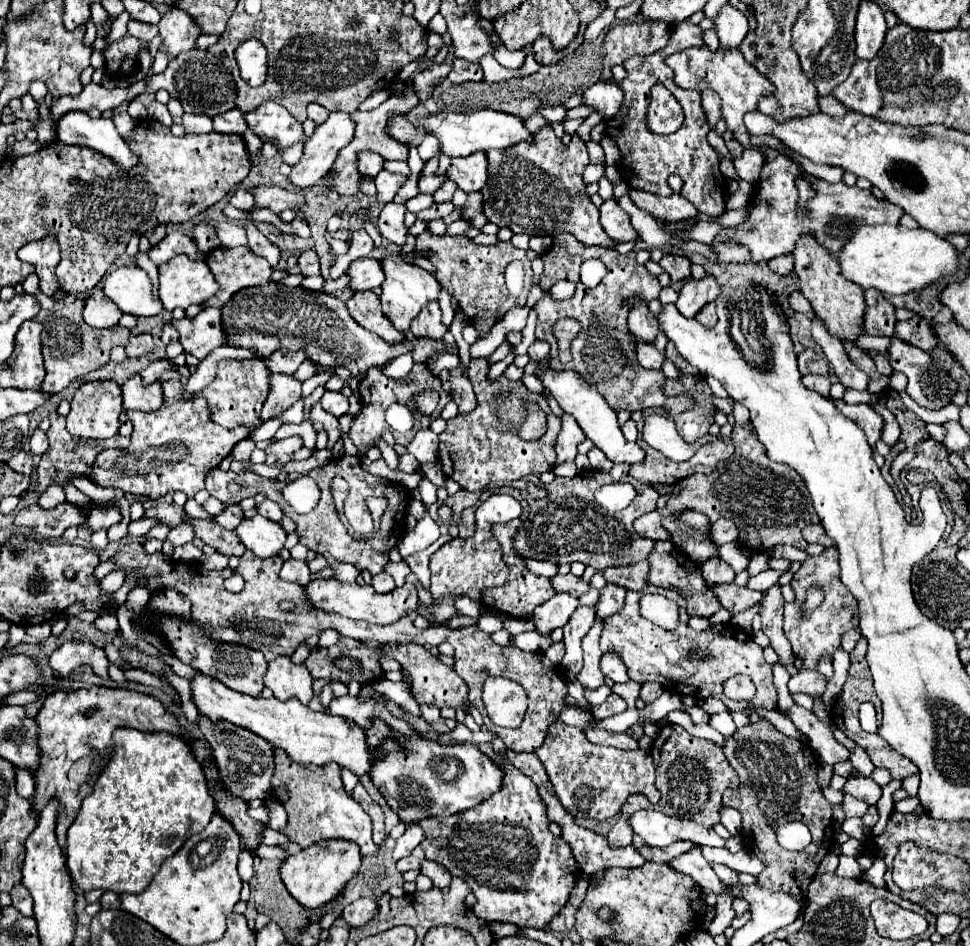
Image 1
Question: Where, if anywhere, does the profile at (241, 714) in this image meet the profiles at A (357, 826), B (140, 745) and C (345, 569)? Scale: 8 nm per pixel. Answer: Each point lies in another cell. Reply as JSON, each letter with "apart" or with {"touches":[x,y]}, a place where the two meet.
{"A":{"touches":[305,763]},"B":"apart","C":"apart"}

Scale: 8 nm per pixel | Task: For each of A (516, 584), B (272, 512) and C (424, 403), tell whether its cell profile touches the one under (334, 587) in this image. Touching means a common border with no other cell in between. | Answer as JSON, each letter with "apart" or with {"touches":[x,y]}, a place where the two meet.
{"A":"apart","B":"apart","C":"apart"}

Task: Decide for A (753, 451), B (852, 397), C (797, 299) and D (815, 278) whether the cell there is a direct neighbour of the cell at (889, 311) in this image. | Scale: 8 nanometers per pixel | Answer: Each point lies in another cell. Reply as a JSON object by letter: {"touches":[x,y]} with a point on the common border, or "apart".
{"A":"apart","B":"apart","C":"apart","D":{"touches":[865,310]}}

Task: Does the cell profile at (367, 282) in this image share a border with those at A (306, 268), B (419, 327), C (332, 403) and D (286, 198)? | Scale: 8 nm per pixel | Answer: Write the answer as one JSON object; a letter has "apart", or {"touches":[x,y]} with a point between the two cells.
{"A":"apart","B":"apart","C":"apart","D":"apart"}

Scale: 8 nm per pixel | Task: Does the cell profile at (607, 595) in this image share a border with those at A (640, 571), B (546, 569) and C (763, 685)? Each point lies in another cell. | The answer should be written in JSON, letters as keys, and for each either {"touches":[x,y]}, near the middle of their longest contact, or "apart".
{"A":{"touches":[618,585]},"B":"apart","C":{"touches":[621,608]}}

